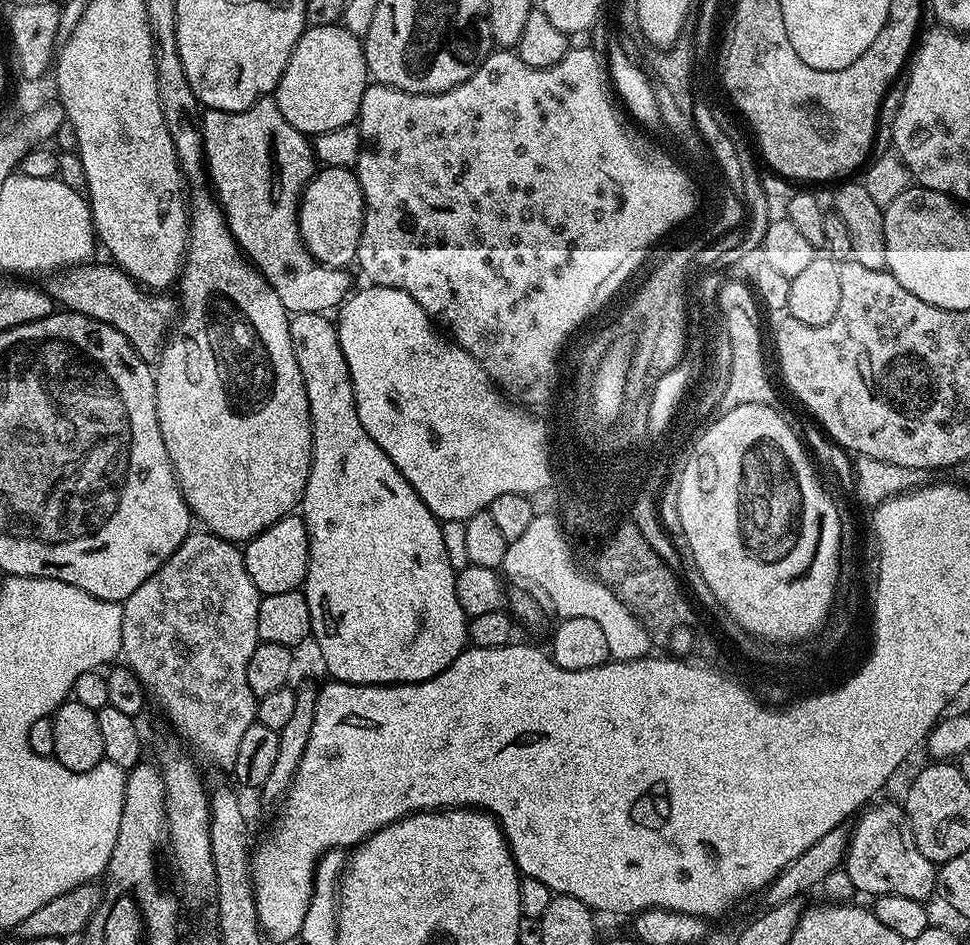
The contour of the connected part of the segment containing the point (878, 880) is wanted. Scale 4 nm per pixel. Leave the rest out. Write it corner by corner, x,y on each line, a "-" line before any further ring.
873,803
867,810
861,811
858,819
850,828
846,871
850,874
853,889
857,893
865,892
868,898
885,896
886,894
902,894
902,898
927,901
929,899
928,895
933,895
936,892
937,865
928,860
926,854
922,854
917,850
914,834
910,830
908,817
905,816
903,807
899,803
880,803

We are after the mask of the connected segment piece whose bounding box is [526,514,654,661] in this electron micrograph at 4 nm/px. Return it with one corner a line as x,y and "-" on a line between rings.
537,514
530,522
526,537
528,560
526,567
532,571
532,589
527,591
533,599
540,596
544,604
552,600
560,608
560,618
591,618
606,638
609,657
613,661
640,660
653,651
652,639
642,622
621,602
600,579
588,574
572,557
569,537
564,537
565,529
555,515

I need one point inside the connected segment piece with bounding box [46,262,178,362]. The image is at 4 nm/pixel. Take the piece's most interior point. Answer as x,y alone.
104,292

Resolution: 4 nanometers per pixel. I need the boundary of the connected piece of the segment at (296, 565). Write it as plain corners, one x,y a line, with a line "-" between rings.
303,515
284,516
274,526
262,530
242,548
244,569
250,574
250,582
261,594
286,594
297,591
308,573
308,531

